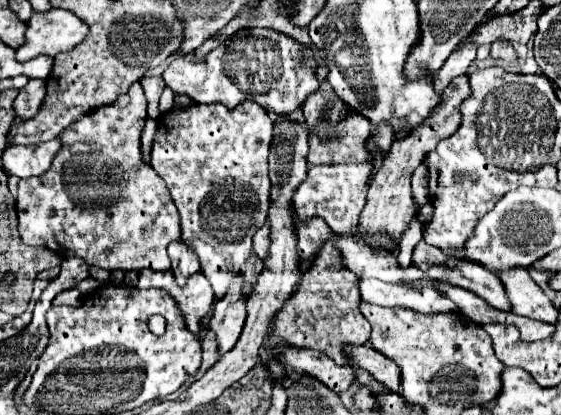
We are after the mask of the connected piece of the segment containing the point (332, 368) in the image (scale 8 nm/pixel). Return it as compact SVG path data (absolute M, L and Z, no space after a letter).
M280 347L280 355L292 367L292 371L308 373L308 375L320 379L326 387L330 387L336 393L346 391L348 385L354 383L354 379L356 379L356 367L344 367L338 363L332 363L332 359L328 359L320 351Z

